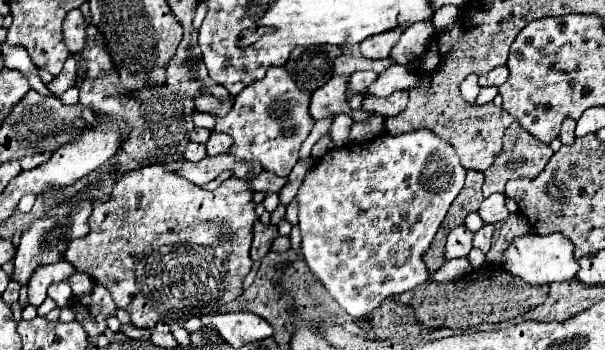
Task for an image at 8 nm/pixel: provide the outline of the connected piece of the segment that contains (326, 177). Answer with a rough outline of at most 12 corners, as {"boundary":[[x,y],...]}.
{"boundary":[[426,129],[334,147],[302,257],[352,317],[422,285],[466,171]]}

